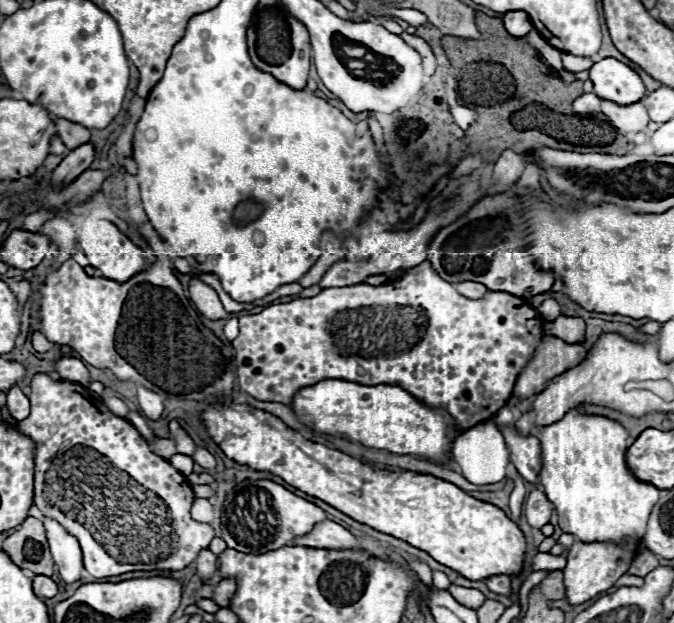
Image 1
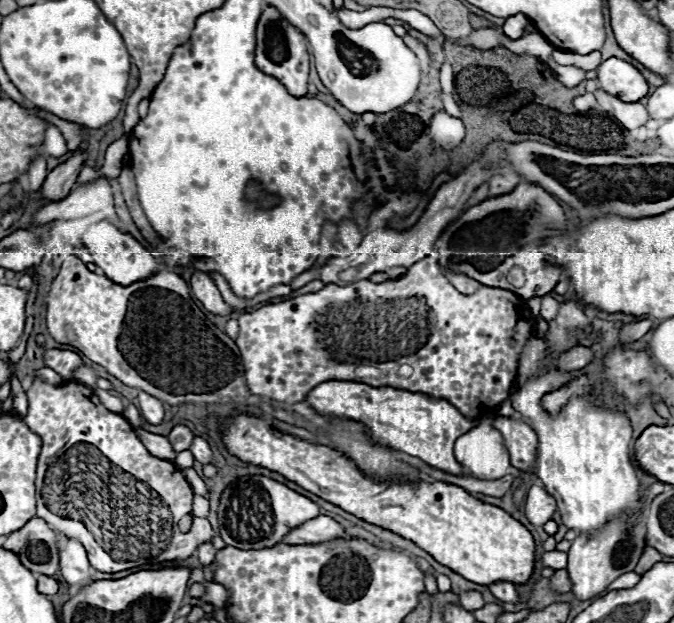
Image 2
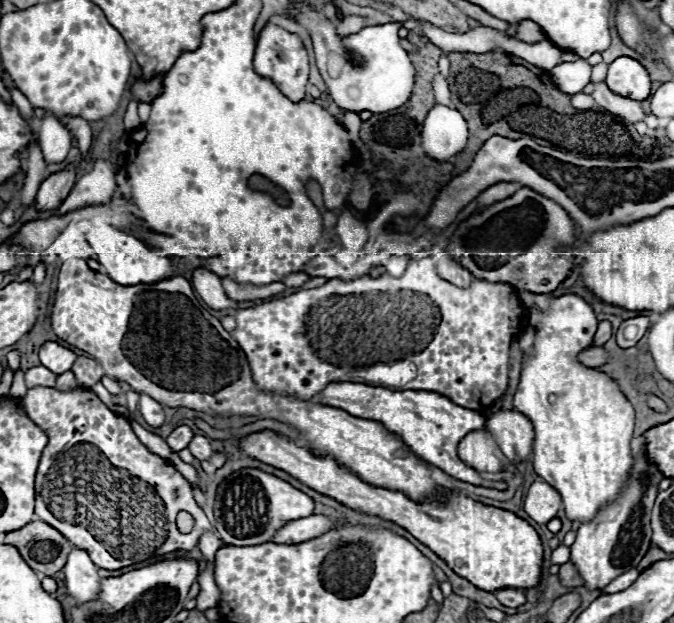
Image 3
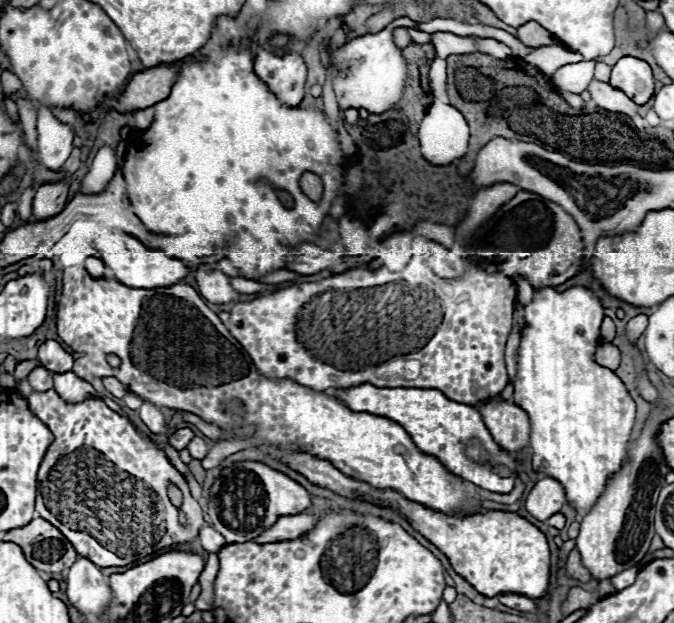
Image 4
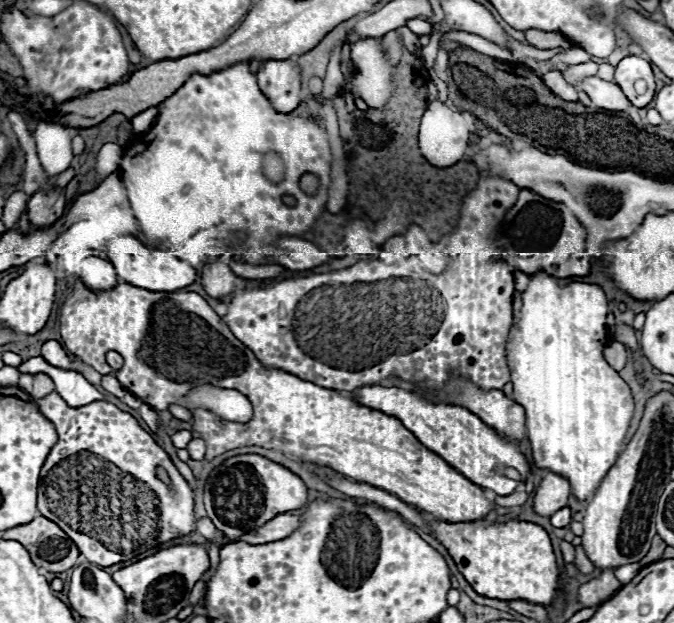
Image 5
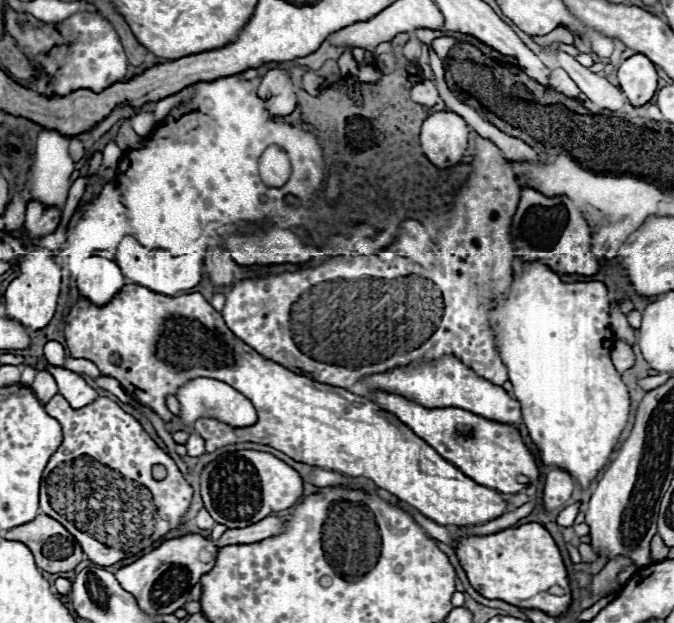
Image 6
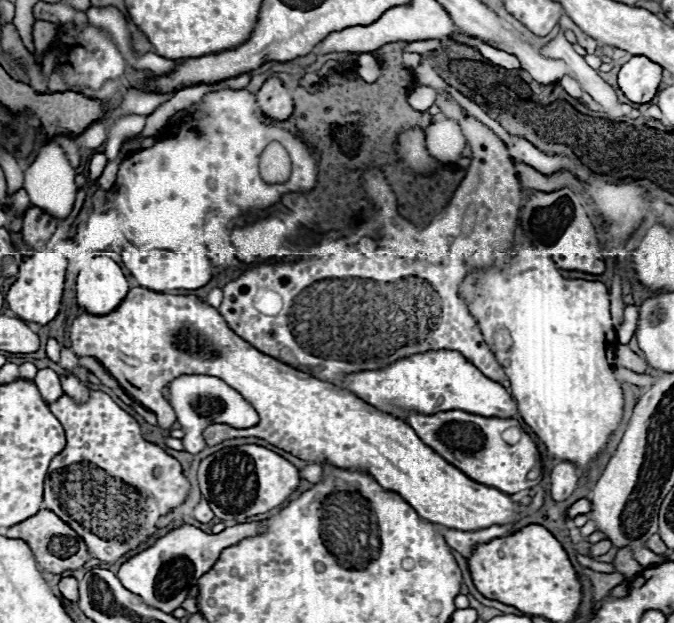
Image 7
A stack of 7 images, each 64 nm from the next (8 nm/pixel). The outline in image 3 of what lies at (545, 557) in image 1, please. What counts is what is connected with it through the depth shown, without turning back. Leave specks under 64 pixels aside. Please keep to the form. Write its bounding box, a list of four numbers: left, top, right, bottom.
[551,545,570,565]

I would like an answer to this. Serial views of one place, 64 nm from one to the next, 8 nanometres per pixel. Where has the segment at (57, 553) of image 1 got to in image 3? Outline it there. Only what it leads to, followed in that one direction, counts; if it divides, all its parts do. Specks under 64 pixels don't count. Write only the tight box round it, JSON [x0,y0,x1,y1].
[64,548,102,602]

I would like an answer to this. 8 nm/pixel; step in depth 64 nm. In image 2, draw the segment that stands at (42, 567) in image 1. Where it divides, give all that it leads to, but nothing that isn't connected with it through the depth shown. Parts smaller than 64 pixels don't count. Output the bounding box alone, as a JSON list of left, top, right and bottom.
[4,518,60,576]

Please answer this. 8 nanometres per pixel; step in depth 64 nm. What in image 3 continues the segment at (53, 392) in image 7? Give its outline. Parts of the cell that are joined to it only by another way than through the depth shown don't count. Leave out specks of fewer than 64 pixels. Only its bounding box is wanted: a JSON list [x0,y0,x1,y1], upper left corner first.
[26,366,56,388]

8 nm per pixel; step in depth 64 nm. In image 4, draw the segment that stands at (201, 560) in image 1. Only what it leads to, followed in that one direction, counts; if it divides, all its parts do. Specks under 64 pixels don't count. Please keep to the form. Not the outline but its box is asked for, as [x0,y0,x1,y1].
[198,524,226,552]

